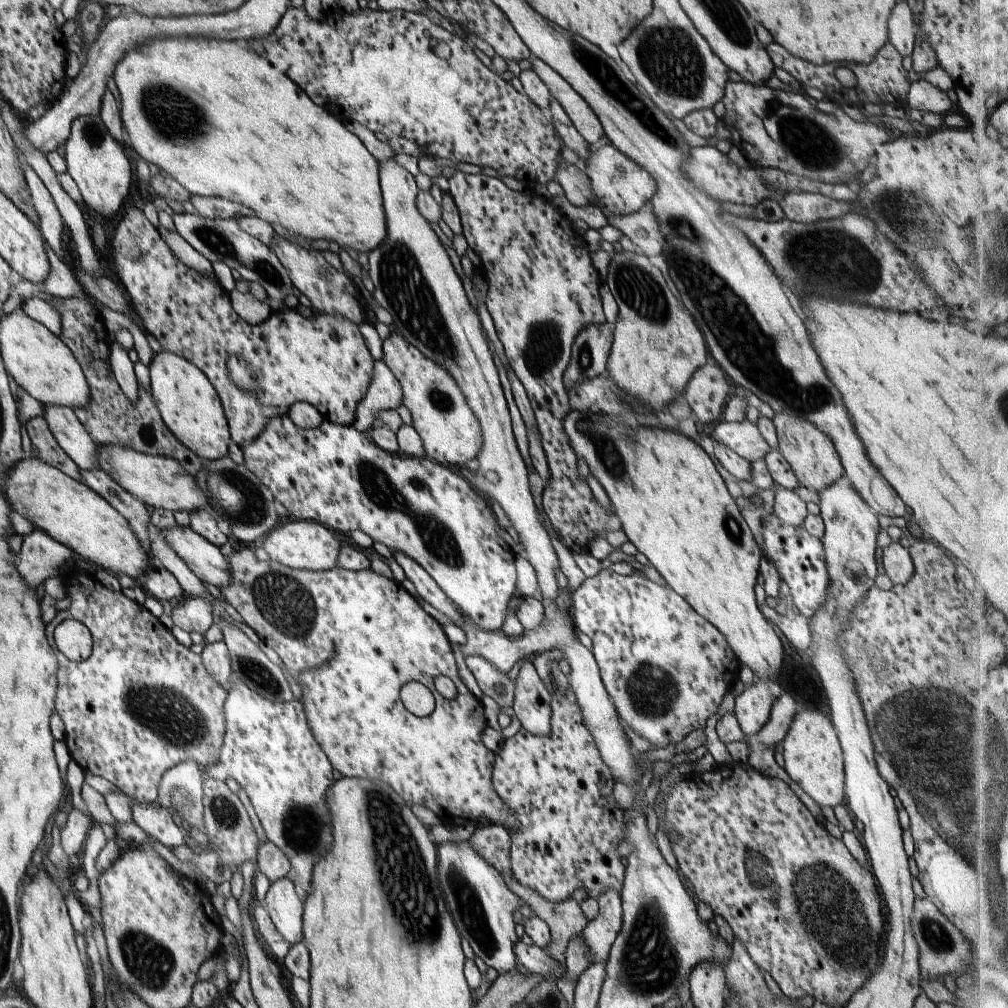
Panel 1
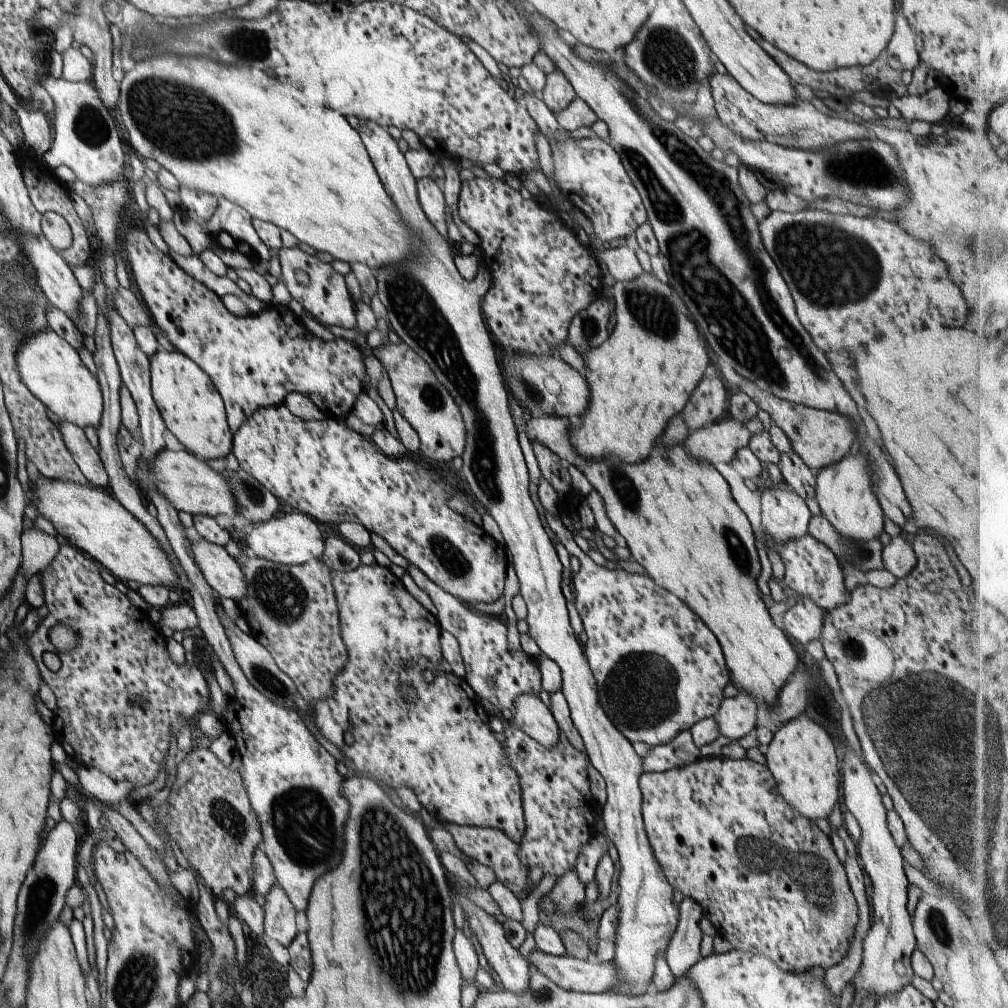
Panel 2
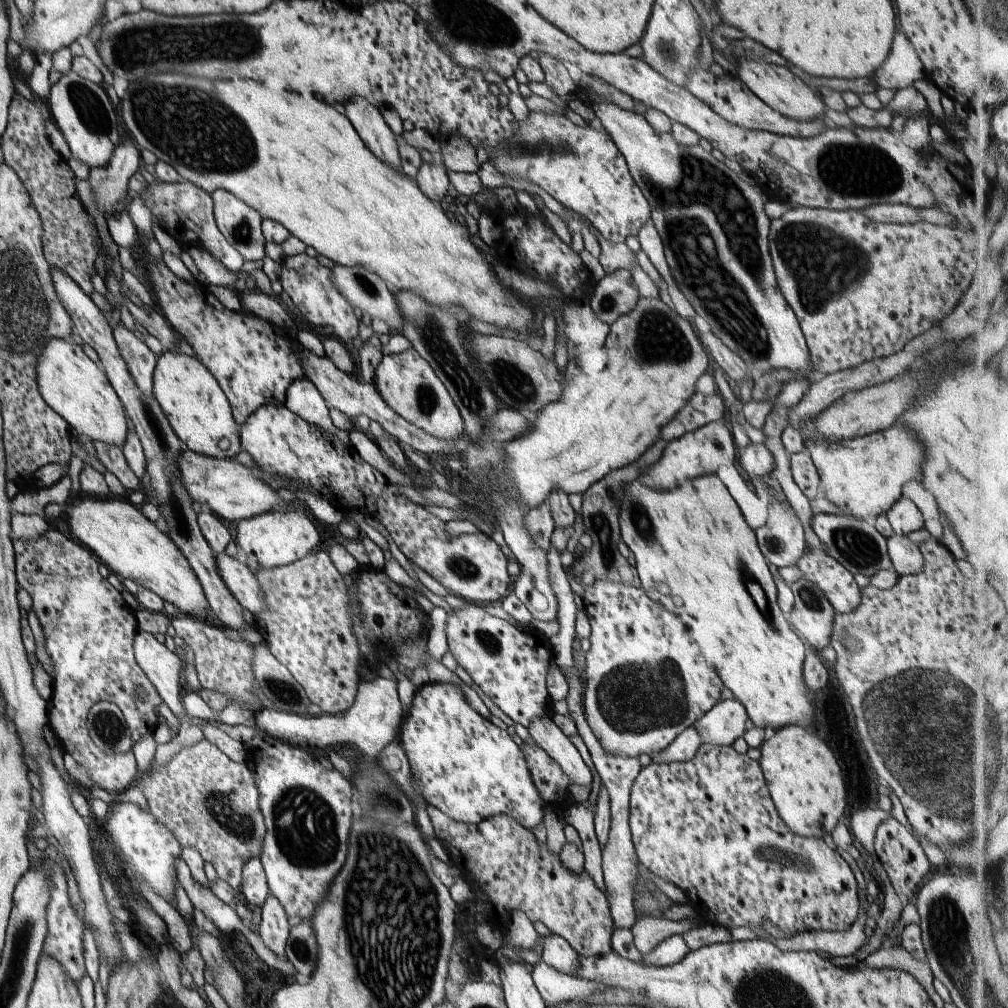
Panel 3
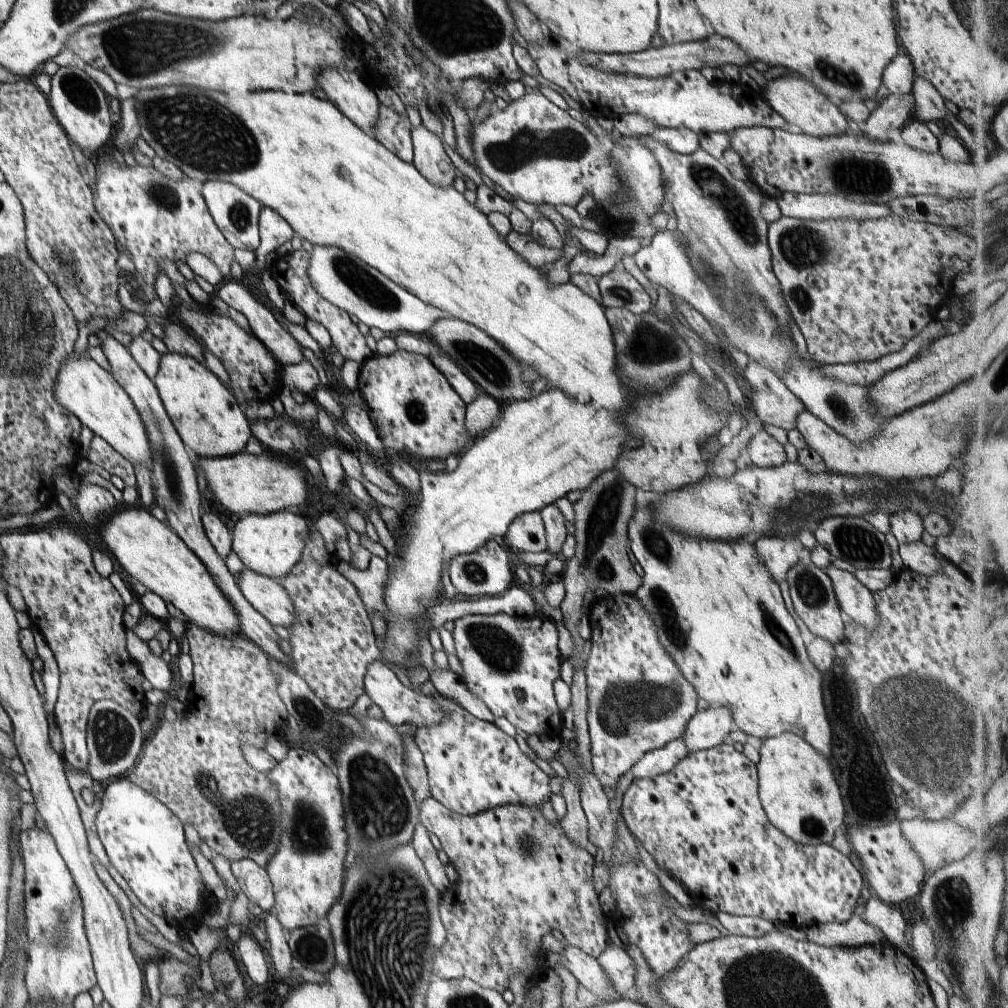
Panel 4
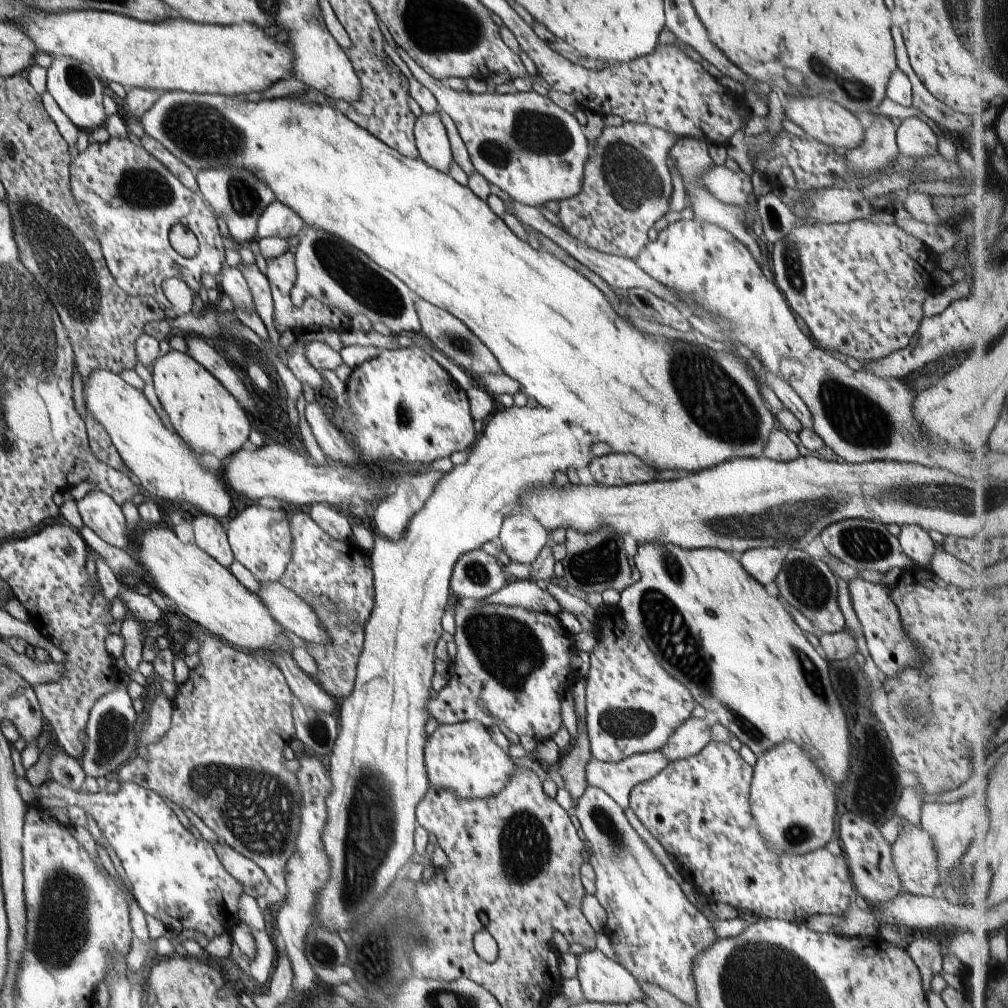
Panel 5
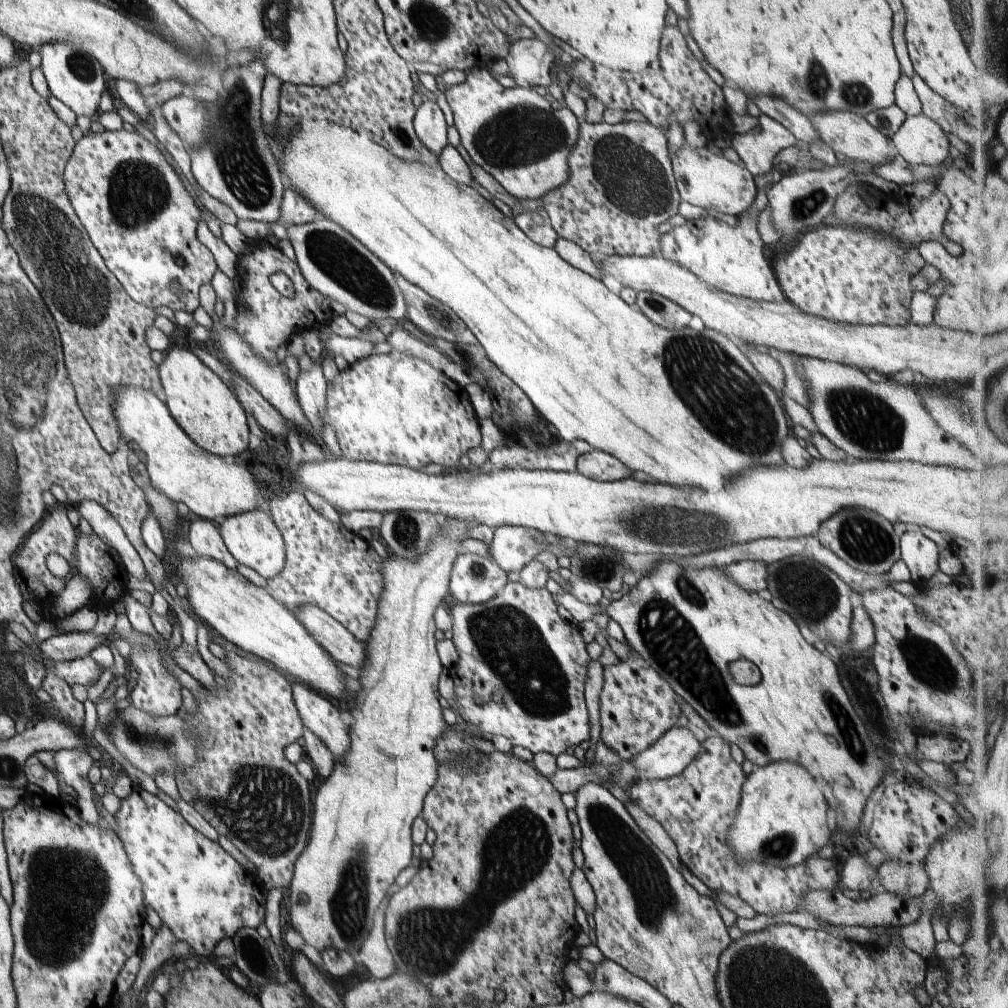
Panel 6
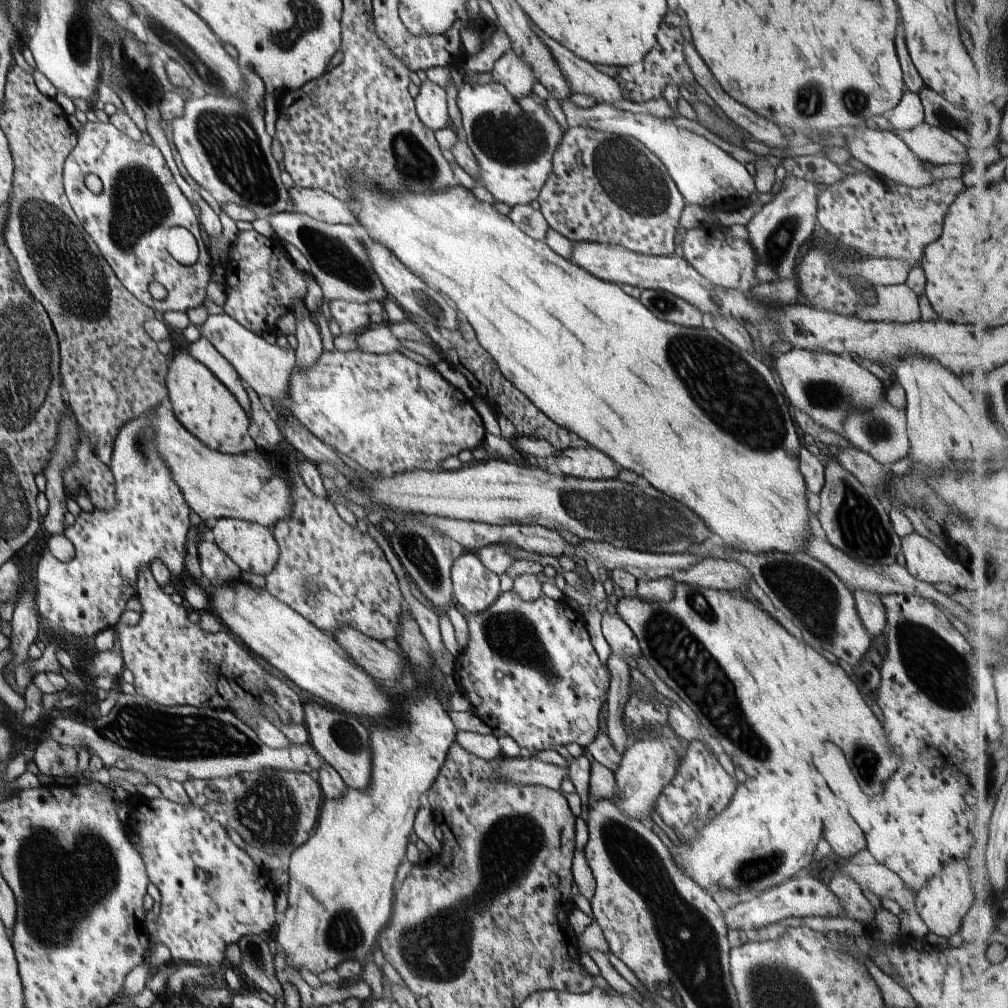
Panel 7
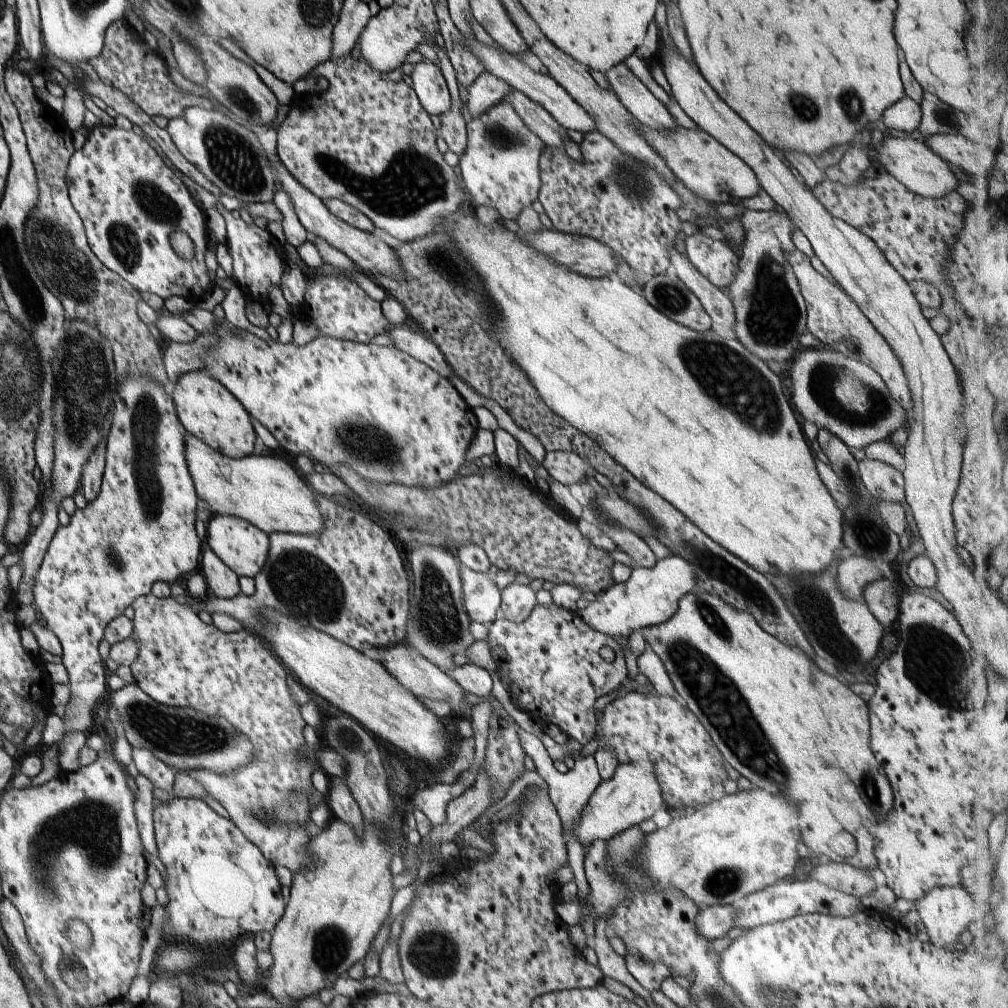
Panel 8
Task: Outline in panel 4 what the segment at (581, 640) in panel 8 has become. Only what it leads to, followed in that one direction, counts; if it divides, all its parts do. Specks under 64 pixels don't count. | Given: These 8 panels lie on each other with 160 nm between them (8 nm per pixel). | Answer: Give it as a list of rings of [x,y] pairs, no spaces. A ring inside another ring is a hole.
[[[466,615],[455,620],[453,634],[456,655],[461,662],[464,674],[460,674],[460,682],[476,698],[484,701],[496,717],[504,716],[515,728],[520,728],[526,734],[546,734],[550,737],[560,737],[563,729],[563,715],[553,689],[554,681],[561,676],[562,657],[558,648],[558,632],[553,620],[535,615],[523,617],[520,615]],[[383,660],[371,662],[368,665],[366,676],[364,677],[365,692],[371,698],[372,704],[376,704],[382,710],[385,719],[393,725],[410,723],[417,727],[437,725],[443,718],[439,709],[439,703],[434,698],[426,695],[419,695],[406,684],[401,676]]]

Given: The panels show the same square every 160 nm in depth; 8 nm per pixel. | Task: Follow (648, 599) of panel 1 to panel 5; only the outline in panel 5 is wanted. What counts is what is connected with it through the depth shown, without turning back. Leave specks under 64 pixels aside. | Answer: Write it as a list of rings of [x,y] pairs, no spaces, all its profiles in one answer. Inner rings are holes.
[[[604,605],[594,620],[599,627],[598,635],[595,636],[597,645],[589,654],[589,671],[585,676],[585,725],[591,755],[603,763],[617,763],[633,754],[661,749],[672,733],[690,718],[695,707],[692,693],[660,666],[641,632],[624,620],[617,605]]]

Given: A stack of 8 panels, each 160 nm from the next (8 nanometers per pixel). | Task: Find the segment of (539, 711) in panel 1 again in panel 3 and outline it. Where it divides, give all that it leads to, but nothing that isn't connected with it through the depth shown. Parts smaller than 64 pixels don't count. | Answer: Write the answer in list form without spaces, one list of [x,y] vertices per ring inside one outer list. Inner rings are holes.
[[[536,718],[534,722],[530,722],[528,732],[534,742],[560,766],[572,783],[590,786],[592,790],[593,776],[590,768],[586,766],[574,744],[551,718]]]

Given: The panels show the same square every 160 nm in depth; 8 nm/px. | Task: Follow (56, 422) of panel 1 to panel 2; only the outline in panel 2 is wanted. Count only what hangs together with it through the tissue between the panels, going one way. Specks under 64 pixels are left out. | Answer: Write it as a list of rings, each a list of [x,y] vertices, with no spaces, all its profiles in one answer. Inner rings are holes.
[[[60,420],[62,427],[62,435],[68,446],[68,450],[79,463],[80,470],[87,475],[90,485],[108,488],[109,478],[107,470],[103,465],[99,452],[92,447],[88,441],[84,429],[77,424]]]

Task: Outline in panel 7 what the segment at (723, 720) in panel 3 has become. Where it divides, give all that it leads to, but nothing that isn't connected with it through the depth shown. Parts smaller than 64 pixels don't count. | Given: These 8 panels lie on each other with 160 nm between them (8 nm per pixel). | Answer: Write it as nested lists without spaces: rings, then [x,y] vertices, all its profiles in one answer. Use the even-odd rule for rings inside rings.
[[[654,737],[653,739],[636,740],[636,742],[630,743],[623,752],[620,766],[615,774],[618,793],[611,801],[617,806],[617,809],[624,811],[625,815],[645,822],[644,820],[650,818],[650,814],[652,814],[656,798],[677,773],[678,762],[677,752],[664,739]]]

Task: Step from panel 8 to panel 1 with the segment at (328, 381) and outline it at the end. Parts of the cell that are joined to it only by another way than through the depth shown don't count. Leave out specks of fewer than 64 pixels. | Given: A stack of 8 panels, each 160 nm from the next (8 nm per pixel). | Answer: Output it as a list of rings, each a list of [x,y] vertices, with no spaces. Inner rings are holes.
[[[394,331],[383,340],[383,351],[383,361],[401,384],[403,405],[412,414],[413,427],[421,436],[426,456],[448,466],[464,466],[475,458],[481,451],[483,432],[456,379]]]

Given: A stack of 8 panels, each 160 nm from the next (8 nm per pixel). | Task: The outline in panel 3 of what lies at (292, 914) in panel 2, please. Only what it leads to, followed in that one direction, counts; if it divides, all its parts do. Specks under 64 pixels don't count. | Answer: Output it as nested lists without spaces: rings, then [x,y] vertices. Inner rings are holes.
[[[269,895],[262,908],[262,922],[256,927],[261,941],[274,954],[285,955],[286,942],[289,936],[288,918],[284,908],[275,897]]]

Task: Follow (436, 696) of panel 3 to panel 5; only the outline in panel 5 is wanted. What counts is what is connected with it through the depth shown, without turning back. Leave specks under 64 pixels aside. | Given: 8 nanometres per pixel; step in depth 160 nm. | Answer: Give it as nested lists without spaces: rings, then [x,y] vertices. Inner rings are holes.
[[[461,720],[451,725],[436,724],[432,726],[424,745],[426,772],[432,787],[453,791],[456,798],[475,799],[497,795],[515,772],[515,763],[490,735],[488,728],[480,720]]]

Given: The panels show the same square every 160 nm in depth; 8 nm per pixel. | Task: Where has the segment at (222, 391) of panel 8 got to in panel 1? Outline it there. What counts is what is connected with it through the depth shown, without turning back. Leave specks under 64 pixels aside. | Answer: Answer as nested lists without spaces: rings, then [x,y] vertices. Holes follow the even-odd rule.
[[[163,351],[154,355],[149,366],[150,394],[170,432],[199,458],[215,461],[228,456],[231,434],[223,406],[208,377],[189,360]]]

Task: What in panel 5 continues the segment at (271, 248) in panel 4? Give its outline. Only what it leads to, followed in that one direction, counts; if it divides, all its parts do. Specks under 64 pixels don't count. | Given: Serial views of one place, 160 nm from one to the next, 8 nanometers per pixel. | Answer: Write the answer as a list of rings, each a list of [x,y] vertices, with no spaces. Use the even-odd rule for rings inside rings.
[[[280,201],[271,202],[257,220],[257,238],[278,237],[284,240],[298,236],[303,220]]]

